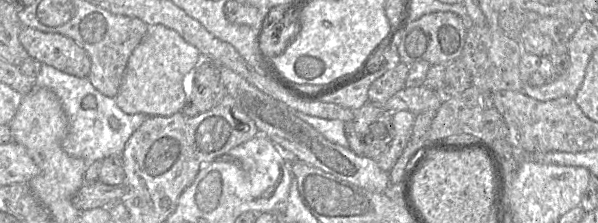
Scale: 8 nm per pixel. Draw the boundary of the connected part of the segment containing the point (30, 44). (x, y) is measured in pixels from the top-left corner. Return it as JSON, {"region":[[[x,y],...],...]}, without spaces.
{"region":[[[23,26],[19,40],[30,58],[69,75],[88,78],[91,59],[72,38]]]}

